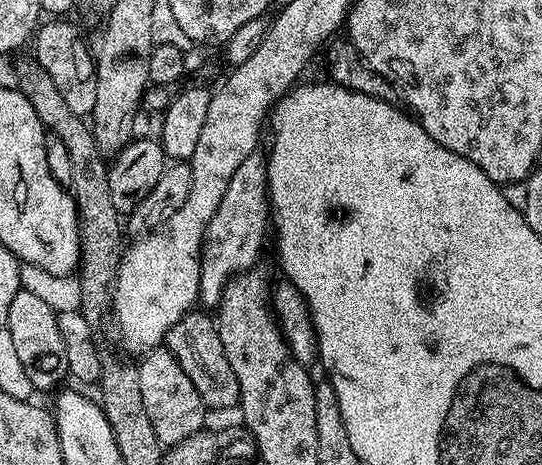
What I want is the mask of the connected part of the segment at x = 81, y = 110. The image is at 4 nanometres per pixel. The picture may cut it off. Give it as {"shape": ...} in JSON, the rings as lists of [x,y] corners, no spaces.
{"shape":[[[49,20],[49,23],[46,21],[38,25],[31,42],[34,50],[32,53],[35,55],[35,61],[43,68],[43,72],[51,76],[55,88],[59,88],[59,96],[63,96],[63,104],[67,104],[71,112],[89,116],[95,108],[95,84],[97,83],[95,58],[90,47],[89,50],[85,47],[80,32],[71,23],[65,21],[69,20]]]}

